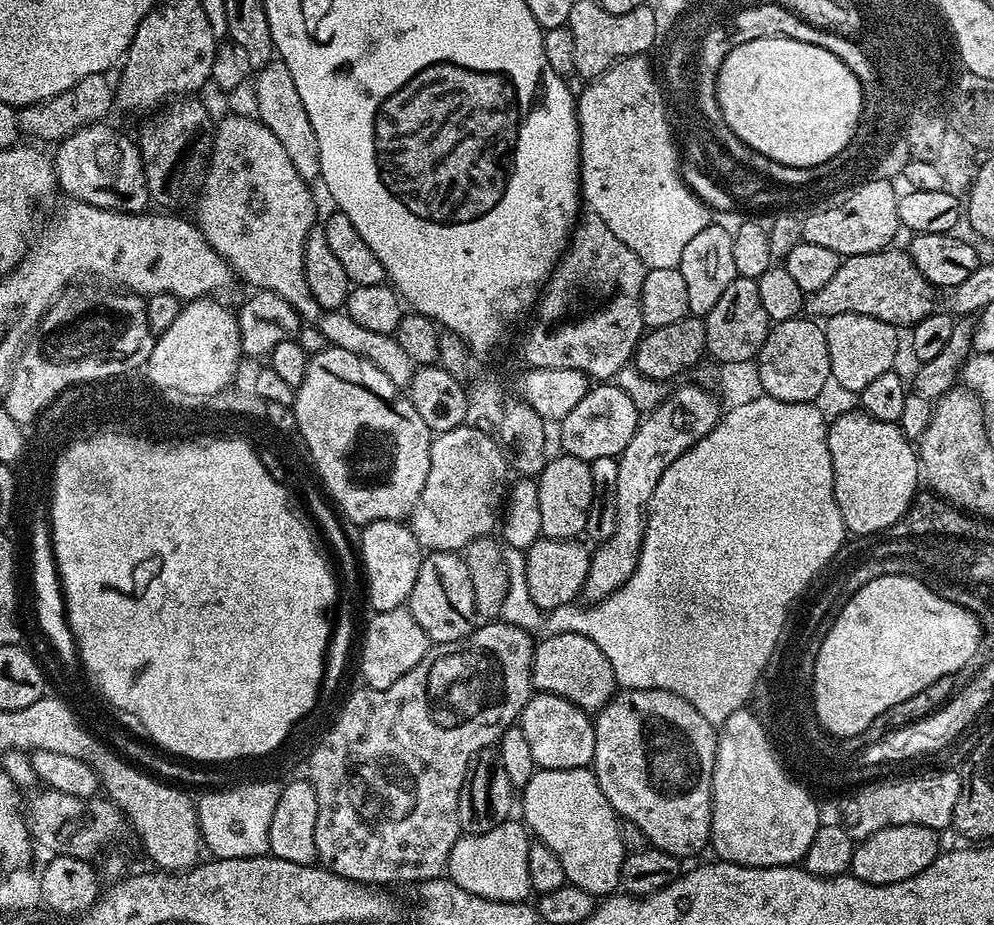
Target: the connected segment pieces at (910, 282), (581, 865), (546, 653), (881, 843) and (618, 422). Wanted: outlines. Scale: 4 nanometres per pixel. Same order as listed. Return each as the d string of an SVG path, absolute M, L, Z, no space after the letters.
M894 249L845 257L834 277L807 297L805 313L812 318L825 319L844 313L866 314L897 328L910 328L935 311L935 289L914 266L907 251Z
M591 767L570 770L539 769L530 778L530 782L526 782L522 796L524 796L523 823L539 843L554 850L558 862L562 862L562 870L566 870L567 883L578 886L597 898L613 895L620 888L620 871L626 853L621 839L618 838L616 811L610 806L606 794L602 794L602 786L598 786L596 773Z
M548 634L532 649L532 686L536 692L566 698L589 714L595 714L612 701L618 691L616 675L606 654L582 634Z
M886 826L886 830L870 834L870 838L859 841L853 847L851 875L874 886L906 882L906 878L922 874L922 870L926 870L926 866L930 866L930 862L940 855L942 845L936 836L939 836L937 829L926 826Z
M615 382L597 383L595 386L589 387L586 398L582 398L582 402L578 402L578 406L574 406L574 410L570 410L570 414L566 414L566 418L559 421L560 444L564 447L561 449L569 456L582 458L589 462L594 458L610 458L611 456L618 458L622 454L622 450L626 450L626 446L630 446L630 438L634 438L641 419L641 409L636 407L636 403L632 401L630 394L626 394L626 390L619 388Z

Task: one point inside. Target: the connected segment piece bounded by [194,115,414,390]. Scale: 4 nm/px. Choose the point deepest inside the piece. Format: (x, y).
(256, 211)

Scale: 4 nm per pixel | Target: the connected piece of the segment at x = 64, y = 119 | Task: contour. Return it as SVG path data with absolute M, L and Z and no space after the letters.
M103 72L90 74L90 78L82 78L82 82L78 82L74 86L70 86L70 90L66 90L54 98L46 98L37 104L23 105L16 114L21 133L23 133L25 137L33 136L36 140L45 140L49 146L52 146L57 142L64 140L70 134L74 134L78 130L82 130L86 126L107 121L109 119L108 115L110 115L111 112L114 112L114 105L116 102L114 84L113 81L108 81L108 78L109 77Z

